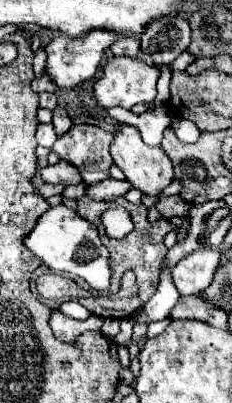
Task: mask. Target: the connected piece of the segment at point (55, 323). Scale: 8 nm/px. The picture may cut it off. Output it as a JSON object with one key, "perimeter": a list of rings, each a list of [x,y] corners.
{"perimeter":[[[55,310],[51,314],[51,330],[53,334],[63,340],[63,342],[75,342],[75,338],[79,338],[81,334],[89,332],[89,330],[101,330],[101,324],[103,324],[103,318],[101,316],[89,316],[87,320],[73,320],[73,318],[67,318],[63,316],[59,310]]]}

